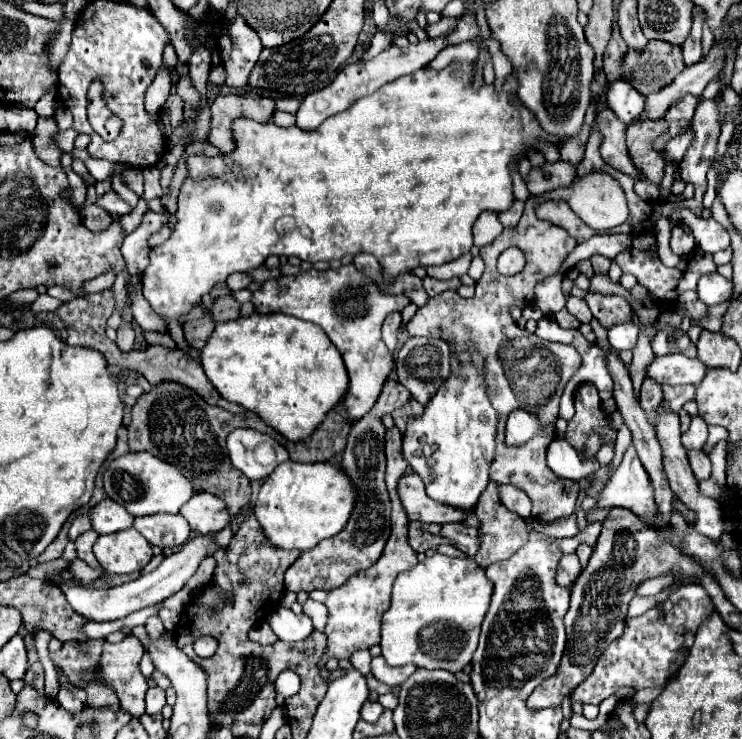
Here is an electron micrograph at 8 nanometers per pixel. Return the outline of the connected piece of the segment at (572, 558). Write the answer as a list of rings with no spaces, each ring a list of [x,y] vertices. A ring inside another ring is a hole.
[[[564,554],[560,564],[558,564],[558,570],[556,570],[556,584],[568,588],[578,578],[580,570],[582,570],[582,566],[578,562],[578,556],[576,554]]]

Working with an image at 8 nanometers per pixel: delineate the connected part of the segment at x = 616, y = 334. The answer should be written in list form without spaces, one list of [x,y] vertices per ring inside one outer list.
[[[632,322],[626,324],[614,324],[608,330],[608,340],[616,350],[632,350],[638,340],[638,328]]]

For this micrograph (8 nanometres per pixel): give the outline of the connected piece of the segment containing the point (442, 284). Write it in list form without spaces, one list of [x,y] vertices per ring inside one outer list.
[[[424,278],[424,290],[428,292],[428,296],[438,296],[444,290],[458,290],[460,280],[452,278],[452,280],[436,280],[436,278]]]

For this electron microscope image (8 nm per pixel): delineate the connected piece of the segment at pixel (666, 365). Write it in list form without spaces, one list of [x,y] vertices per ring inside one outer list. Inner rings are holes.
[[[668,354],[654,358],[648,366],[646,376],[654,378],[658,384],[694,384],[698,386],[708,372],[708,366],[698,358],[686,358],[682,354]]]

